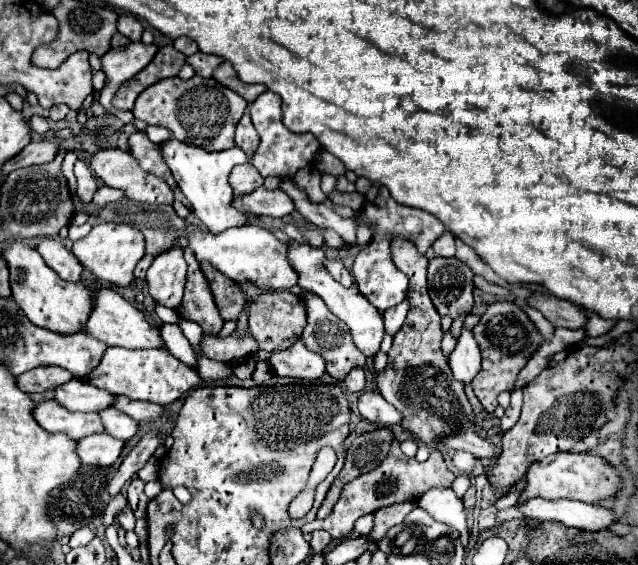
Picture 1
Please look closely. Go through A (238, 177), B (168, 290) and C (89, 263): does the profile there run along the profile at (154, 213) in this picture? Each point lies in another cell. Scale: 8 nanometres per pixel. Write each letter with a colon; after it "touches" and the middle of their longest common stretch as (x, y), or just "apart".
A: apart
B: touches (166, 250)
C: touches (130, 225)

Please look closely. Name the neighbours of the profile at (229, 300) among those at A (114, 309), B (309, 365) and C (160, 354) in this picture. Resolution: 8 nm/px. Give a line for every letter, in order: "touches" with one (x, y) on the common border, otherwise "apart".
A: apart
B: apart
C: apart

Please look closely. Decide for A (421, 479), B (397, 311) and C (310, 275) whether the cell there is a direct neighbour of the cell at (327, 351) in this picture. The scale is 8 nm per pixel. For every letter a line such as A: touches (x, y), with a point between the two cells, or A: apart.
A: apart
B: apart
C: touches (340, 319)

